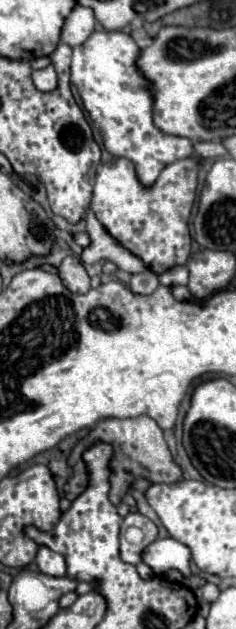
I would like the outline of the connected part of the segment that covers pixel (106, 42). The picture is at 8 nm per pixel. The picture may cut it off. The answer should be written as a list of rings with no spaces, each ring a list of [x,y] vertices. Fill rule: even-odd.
[[[94,31],[82,45],[72,49],[72,83],[78,89],[84,109],[98,125],[104,147],[114,157],[126,157],[134,161],[138,179],[144,185],[152,185],[160,171],[194,153],[192,141],[174,135],[164,135],[152,123],[152,95],[148,81],[138,73],[136,59],[140,49],[134,39],[122,31]]]

